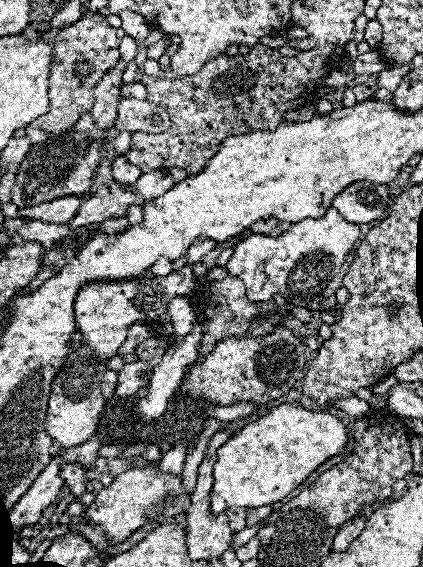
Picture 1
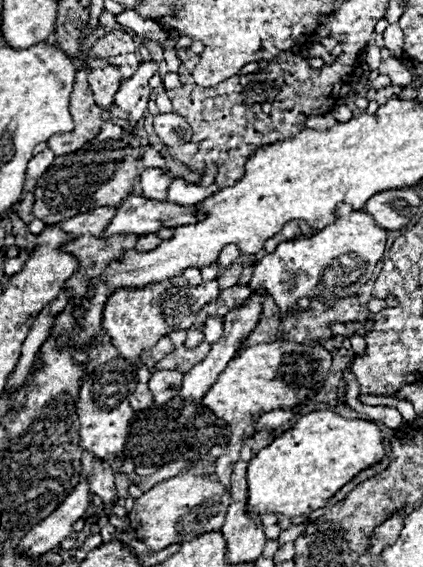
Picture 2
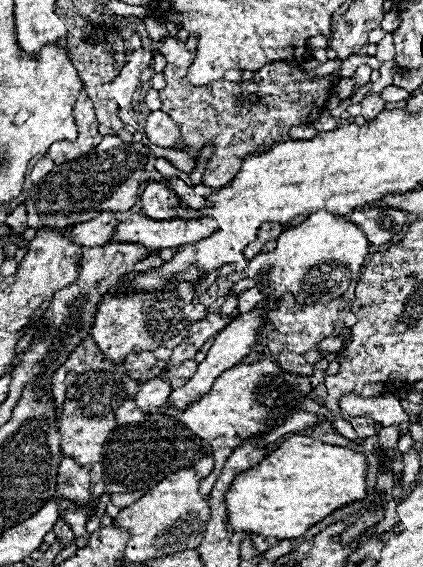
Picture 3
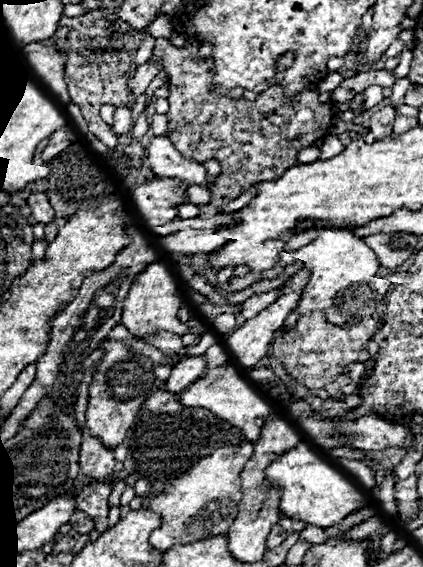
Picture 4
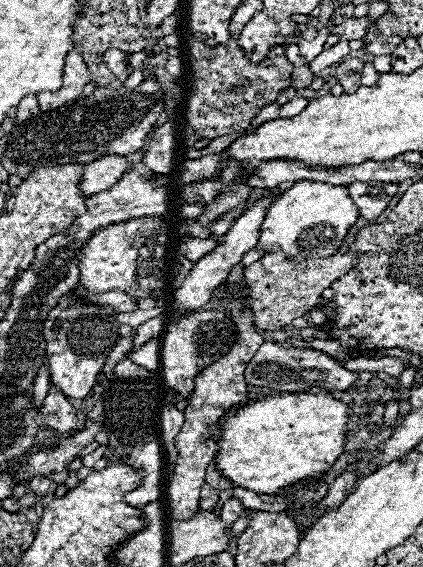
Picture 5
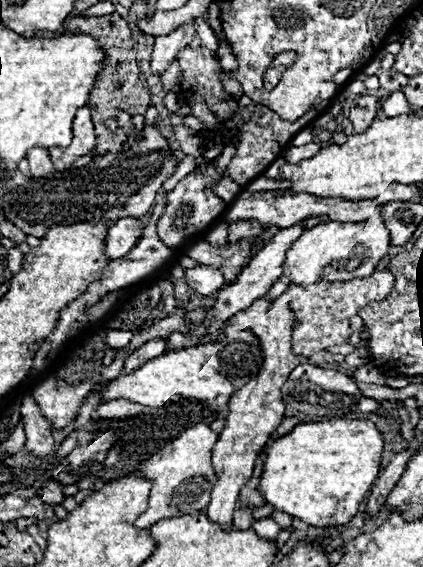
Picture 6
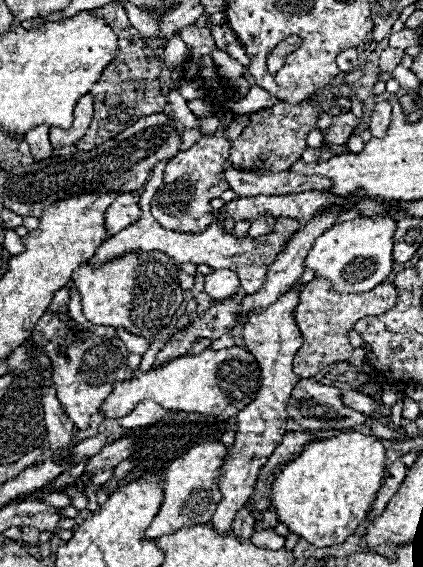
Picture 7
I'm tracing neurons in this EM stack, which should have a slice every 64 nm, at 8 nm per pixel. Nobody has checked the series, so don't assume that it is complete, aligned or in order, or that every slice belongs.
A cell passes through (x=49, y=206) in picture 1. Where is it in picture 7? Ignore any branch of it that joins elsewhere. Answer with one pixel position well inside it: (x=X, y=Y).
(x=126, y=210)

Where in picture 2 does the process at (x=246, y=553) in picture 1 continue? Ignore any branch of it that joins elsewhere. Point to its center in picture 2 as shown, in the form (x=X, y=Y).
(x=286, y=553)

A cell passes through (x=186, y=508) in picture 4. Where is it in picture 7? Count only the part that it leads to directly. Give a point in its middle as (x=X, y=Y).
(x=192, y=493)

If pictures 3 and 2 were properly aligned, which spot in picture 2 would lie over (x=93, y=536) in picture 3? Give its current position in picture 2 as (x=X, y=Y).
(x=118, y=523)

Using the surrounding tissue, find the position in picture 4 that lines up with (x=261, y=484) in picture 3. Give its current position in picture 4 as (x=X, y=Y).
(x=291, y=470)

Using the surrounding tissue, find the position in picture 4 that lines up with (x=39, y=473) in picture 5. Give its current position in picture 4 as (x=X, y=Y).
(x=76, y=513)

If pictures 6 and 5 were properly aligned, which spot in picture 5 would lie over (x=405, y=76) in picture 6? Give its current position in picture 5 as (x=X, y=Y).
(x=394, y=38)

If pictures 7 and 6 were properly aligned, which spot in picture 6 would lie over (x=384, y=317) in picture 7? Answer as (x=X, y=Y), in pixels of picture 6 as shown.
(x=386, y=303)

